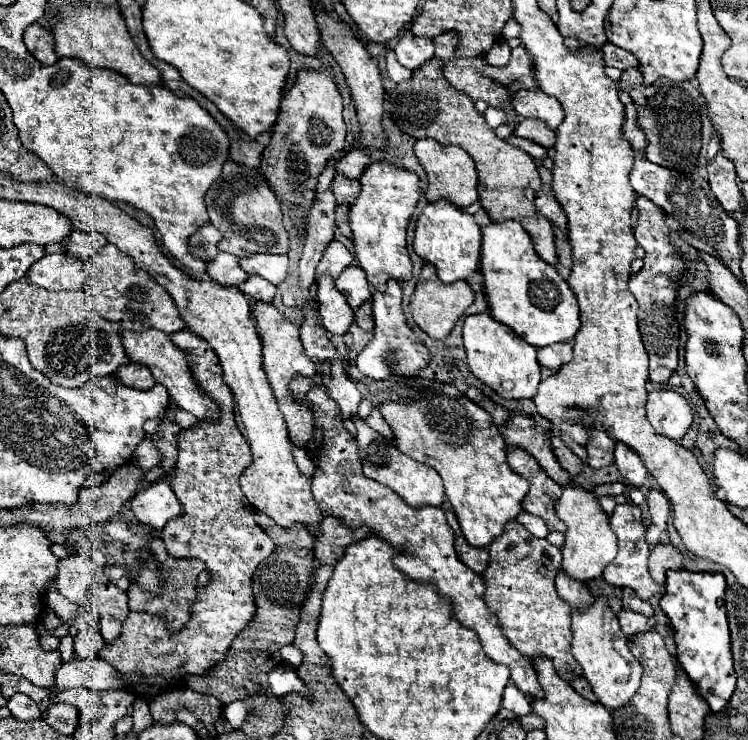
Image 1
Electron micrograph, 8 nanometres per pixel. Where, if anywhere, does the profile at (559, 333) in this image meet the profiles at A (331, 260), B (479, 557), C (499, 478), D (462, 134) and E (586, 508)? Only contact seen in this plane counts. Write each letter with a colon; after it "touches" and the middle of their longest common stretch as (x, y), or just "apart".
A: apart
B: apart
C: apart
D: touches (529, 236)
E: apart

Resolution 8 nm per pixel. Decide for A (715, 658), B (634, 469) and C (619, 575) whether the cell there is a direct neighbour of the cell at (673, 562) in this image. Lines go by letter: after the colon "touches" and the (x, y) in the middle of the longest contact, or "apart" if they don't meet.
A: touches (666, 572)
B: apart
C: touches (649, 571)

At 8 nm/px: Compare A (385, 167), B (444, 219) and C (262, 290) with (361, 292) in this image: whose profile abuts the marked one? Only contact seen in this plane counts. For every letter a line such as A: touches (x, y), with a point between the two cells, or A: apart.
A: touches (365, 275)
B: apart
C: apart

